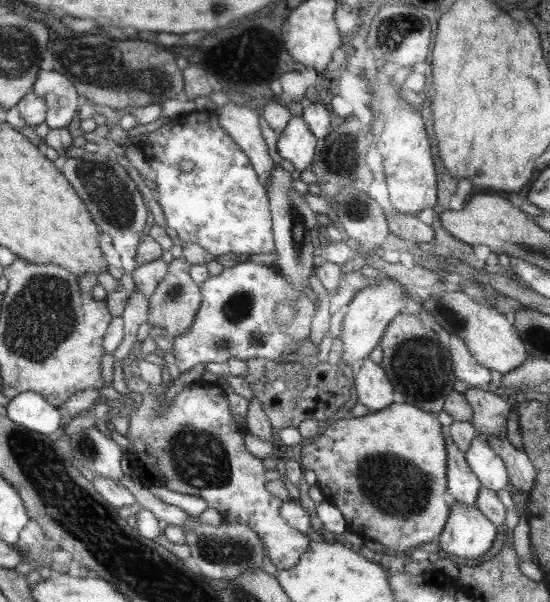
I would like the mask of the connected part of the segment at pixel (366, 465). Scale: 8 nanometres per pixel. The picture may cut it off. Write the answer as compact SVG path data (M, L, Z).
M392 403L390 406L383 408L380 412L368 412L364 416L342 418L335 421L328 429L316 437L313 443L302 446L300 458L303 470L313 470L317 475L317 486L323 496L334 506L340 509L345 521L346 528L358 534L364 540L372 540L380 542L386 547L389 553L396 555L404 555L409 548L418 547L424 542L432 542L439 538L440 534L446 528L448 517L451 516L451 504L446 498L447 492L447 442L444 442L444 434L442 434L442 424L430 414L430 411L424 412L420 407L412 405L412 403Z

